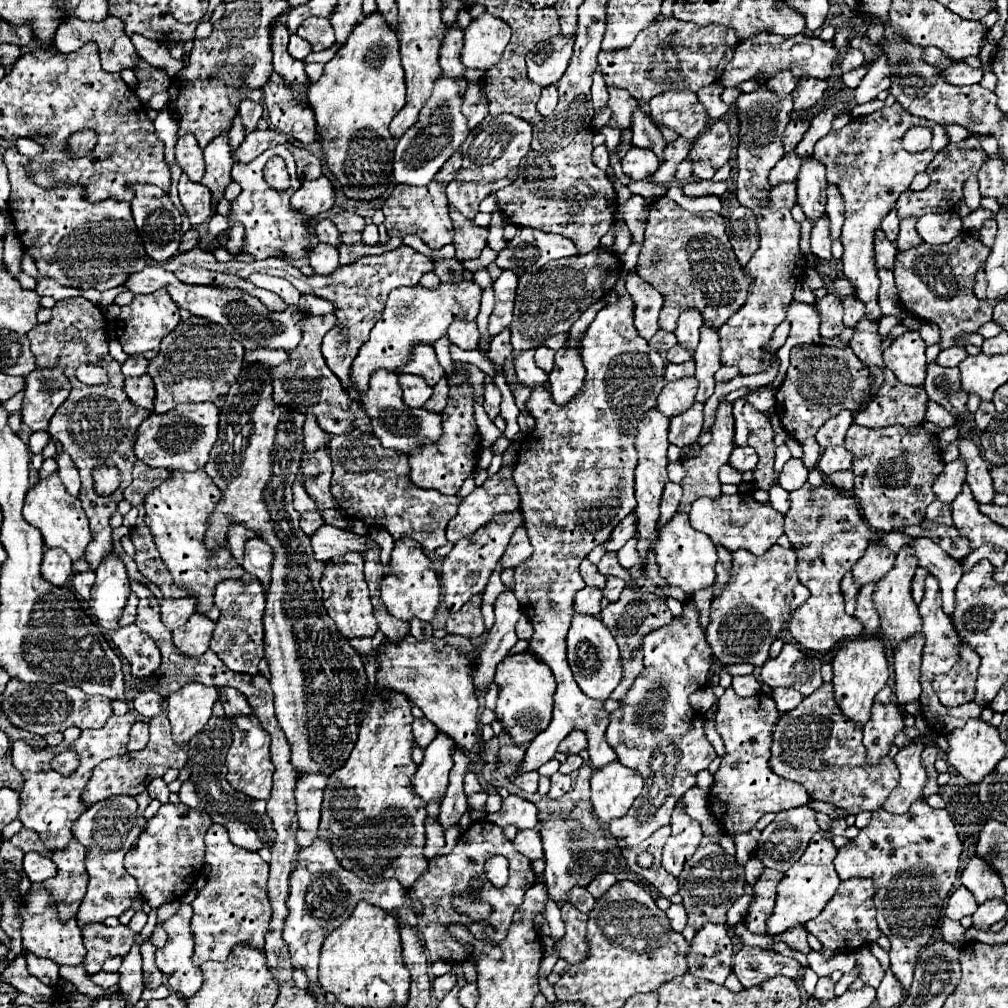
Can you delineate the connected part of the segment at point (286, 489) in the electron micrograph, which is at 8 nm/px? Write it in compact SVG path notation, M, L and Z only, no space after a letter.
M252 364L246 366L238 382L230 388L226 396L226 406L220 410L220 432L218 440L210 452L210 460L204 466L206 474L222 490L222 498L214 508L208 530L206 530L206 548L216 550L226 546L226 532L230 524L244 524L260 533L260 538L274 548L272 564L272 582L266 590L264 610L264 652L272 670L272 690L274 690L274 708L278 712L280 728L284 730L292 746L292 764L298 774L332 774L350 756L356 738L358 738L358 714L362 710L362 696L366 692L366 674L354 664L362 664L360 654L340 636L334 626L334 620L326 614L322 604L320 576L324 570L322 562L312 558L310 538L300 530L300 514L292 506L292 482L298 474L304 438L302 438L304 416L284 406L272 402L272 386L268 366Z

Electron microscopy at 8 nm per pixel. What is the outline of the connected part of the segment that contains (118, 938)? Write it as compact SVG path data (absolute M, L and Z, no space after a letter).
M104 924L82 928L84 946L88 948L84 958L84 968L88 974L98 974L106 958L126 956L136 940L136 934L128 926L108 928Z

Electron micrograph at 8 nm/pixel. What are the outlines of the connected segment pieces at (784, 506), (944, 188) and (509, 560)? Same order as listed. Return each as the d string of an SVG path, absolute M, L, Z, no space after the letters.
M774 484L768 494L770 494L770 504L772 504L772 508L778 510L780 514L786 514L788 508L790 508L790 498L788 498L790 494L788 494L780 484Z
M970 136L958 144L952 144L946 146L944 150L940 150L936 154L936 158L930 162L930 166L926 168L926 172L930 174L932 182L926 190L922 192L910 192L906 190L906 194L902 194L896 202L896 212L898 212L898 218L904 220L904 218L920 218L928 212L948 212L952 208L952 204L960 202L964 196L962 196L962 184L964 180L970 176L970 174L976 174L982 166L982 162L986 160L988 156L984 154L984 150L980 148L980 138L978 136Z
M520 526L516 532L514 532L514 538L510 540L504 556L502 556L502 570L506 568L518 568L522 562L526 562L526 558L530 558L532 554L532 544L528 540L528 534L526 534L526 528Z

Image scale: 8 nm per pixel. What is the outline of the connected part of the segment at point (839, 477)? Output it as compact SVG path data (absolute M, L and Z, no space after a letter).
M848 470L848 472L834 472L832 476L830 476L830 482L834 484L834 486L838 486L838 490L842 490L842 492L852 492L852 486L854 486L854 474Z

